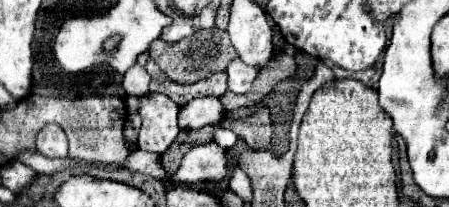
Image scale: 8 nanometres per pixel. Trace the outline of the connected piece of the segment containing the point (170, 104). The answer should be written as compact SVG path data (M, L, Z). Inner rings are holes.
M158 91L140 99L138 113L142 117L138 147L144 151L164 153L174 141L174 101Z

